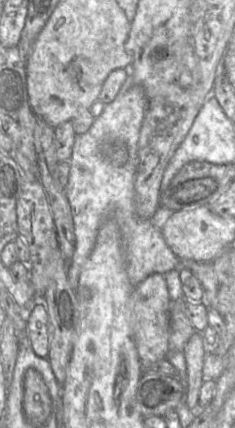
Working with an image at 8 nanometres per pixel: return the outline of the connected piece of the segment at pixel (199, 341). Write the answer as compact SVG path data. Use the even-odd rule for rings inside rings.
M196 332L186 343L183 354L186 360L188 384L184 395L187 406L192 411L200 410L198 399L204 382L202 368L205 358L202 333Z

